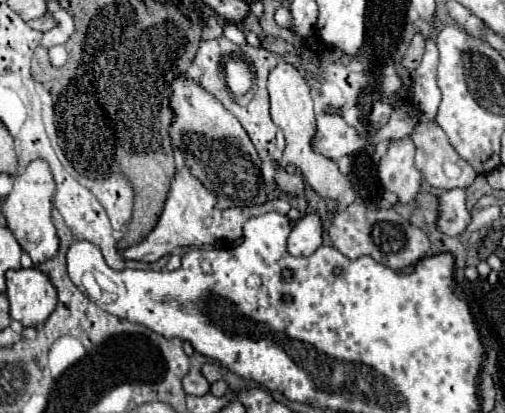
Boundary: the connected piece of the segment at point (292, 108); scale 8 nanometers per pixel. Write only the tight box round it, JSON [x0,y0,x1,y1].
[268,62,356,208]

